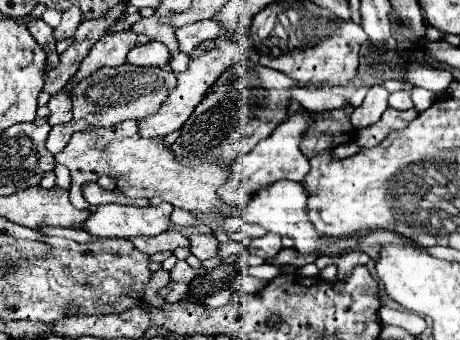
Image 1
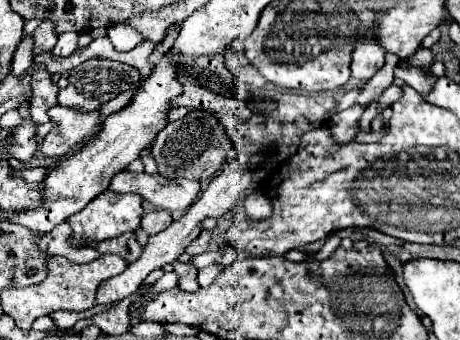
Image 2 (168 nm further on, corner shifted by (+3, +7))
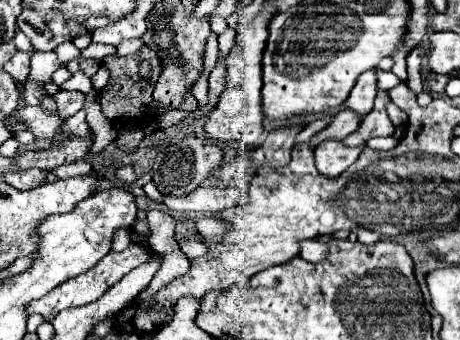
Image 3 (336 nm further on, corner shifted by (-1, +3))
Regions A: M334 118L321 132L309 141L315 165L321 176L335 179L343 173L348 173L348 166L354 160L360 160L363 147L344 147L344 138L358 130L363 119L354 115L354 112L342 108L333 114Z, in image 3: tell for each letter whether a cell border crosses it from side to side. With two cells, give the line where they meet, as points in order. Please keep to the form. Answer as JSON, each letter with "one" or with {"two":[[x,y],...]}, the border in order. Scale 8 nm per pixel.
{"A":{"two":[[342,141],[340,139],[327,138],[312,150]]}}

